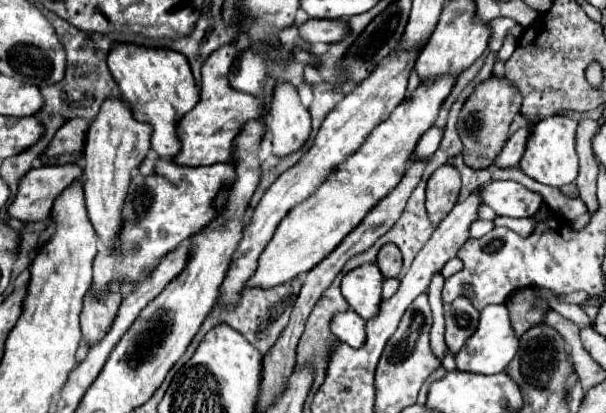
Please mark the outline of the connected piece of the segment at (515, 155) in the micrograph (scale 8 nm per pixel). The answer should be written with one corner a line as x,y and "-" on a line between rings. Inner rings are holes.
526,126
526,128
516,130
516,134
504,144
502,152
498,154
496,166
500,166
500,168
518,166
520,158
524,156
524,150
526,150
526,142
528,142
528,138
530,138
530,132
532,132
532,126

